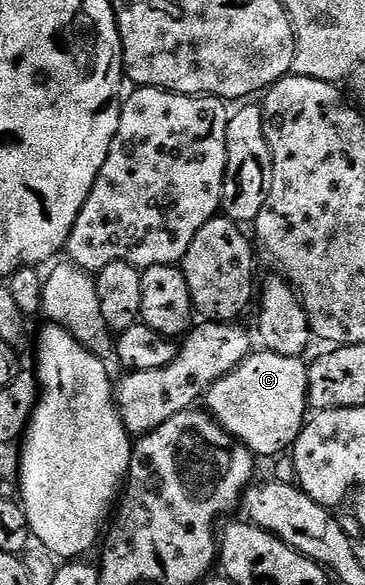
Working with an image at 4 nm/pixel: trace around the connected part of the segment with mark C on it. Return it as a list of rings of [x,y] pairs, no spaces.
[[[250,352],[237,367],[209,386],[203,397],[204,408],[214,421],[258,458],[292,450],[311,409],[306,362],[301,357],[260,352]]]

